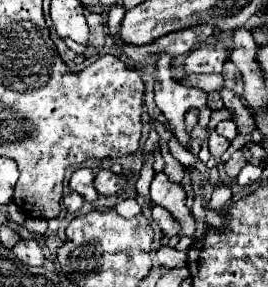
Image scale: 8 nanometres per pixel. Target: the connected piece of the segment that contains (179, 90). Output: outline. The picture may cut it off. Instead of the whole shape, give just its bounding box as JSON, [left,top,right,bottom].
[155,55,207,149]

